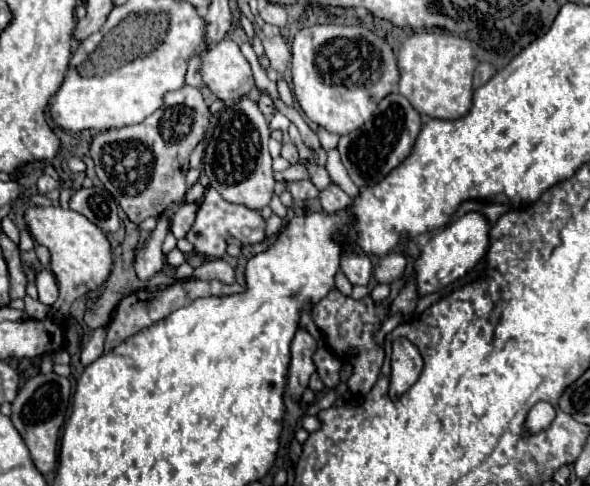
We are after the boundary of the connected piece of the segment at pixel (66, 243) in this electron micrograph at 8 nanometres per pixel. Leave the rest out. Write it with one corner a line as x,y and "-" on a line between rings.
30,207
26,211
26,223
32,237
40,245
46,245
52,253
50,267
60,287
60,297
52,305
52,311
54,311
54,317
64,323
70,317
68,315
70,305
78,297
86,295
88,291
96,291
98,287
102,287
102,283
110,277
110,271
112,271
110,241
84,215
70,209
62,209
62,207

